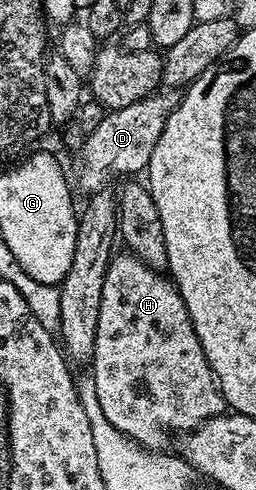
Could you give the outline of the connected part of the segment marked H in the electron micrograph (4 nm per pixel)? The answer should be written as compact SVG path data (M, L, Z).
M116 255L112 259L111 265L107 267L107 273L105 274L105 286L101 294L100 318L96 326L95 348L92 350L89 359L89 364L92 364L92 368L89 368L89 375L95 380L97 402L101 402L101 410L105 413L105 418L109 418L109 422L117 430L121 430L121 434L125 434L131 440L136 440L138 444L142 444L147 449L155 450L160 447L158 444L163 440L162 432L183 432L182 434L187 434L198 428L199 425L204 424L206 420L212 420L214 416L224 415L225 401L222 392L219 391L215 374L211 371L209 362L205 358L205 350L201 350L197 330L189 318L189 310L181 298L179 289L164 273L153 271L133 255L122 255Z

